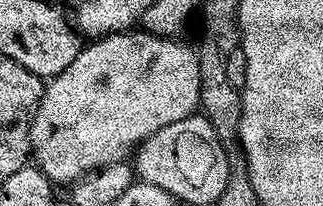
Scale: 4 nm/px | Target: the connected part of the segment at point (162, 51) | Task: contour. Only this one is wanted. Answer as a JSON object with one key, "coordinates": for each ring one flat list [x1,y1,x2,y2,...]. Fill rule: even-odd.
{"coordinates":[[127,30,124,32,114,32,110,36,97,37,93,42,83,47,76,54,76,58,72,58,72,62,68,62,66,69,58,76,53,77,43,87,42,100,38,103,38,108,34,112,34,119,30,122,30,154,32,164,42,171,50,183,54,186,69,186,80,177,95,172,98,168,103,168,109,164,121,164,152,134,156,134,156,130,164,130,164,126,172,126,172,122,180,122,184,118,195,115,199,111,200,105,200,66,198,65,198,54,193,47,190,48,178,38,168,36,155,36,152,32,145,30]]}

